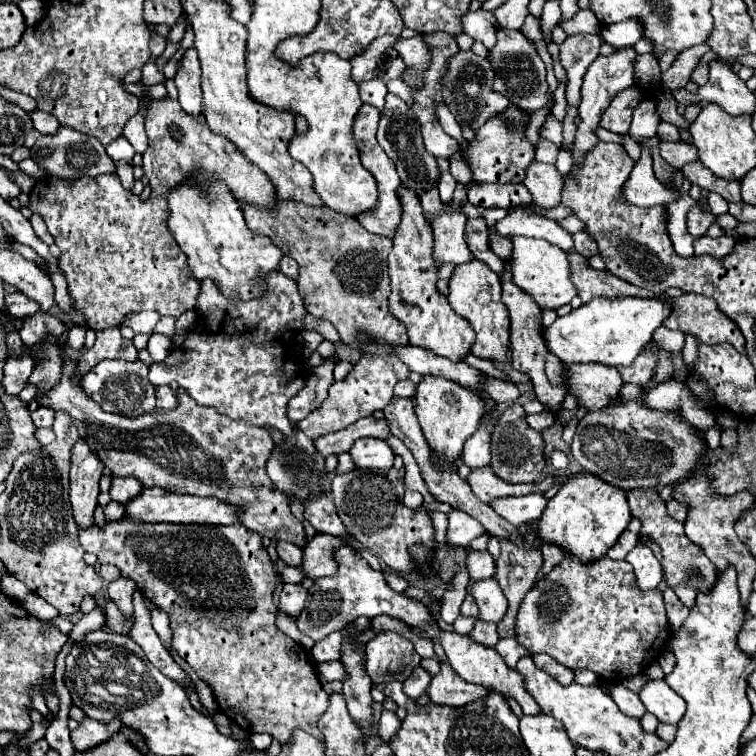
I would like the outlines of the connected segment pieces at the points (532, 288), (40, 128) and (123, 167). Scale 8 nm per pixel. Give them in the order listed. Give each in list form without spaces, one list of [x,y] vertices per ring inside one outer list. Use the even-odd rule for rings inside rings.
[[[515,236],[511,238],[511,242],[513,242],[513,256],[511,256],[513,282],[521,286],[525,292],[529,292],[541,308],[555,310],[563,304],[569,304],[571,298],[577,296],[577,288],[571,282],[571,264],[567,260],[567,254],[559,246],[553,246],[547,240],[525,238],[525,236]]]
[[[33,110],[33,112],[29,112],[29,116],[33,120],[33,128],[41,134],[55,134],[57,128],[61,126],[57,122],[57,118],[53,118],[51,114],[45,114],[43,110]]]
[[[115,162],[115,166],[117,166],[117,176],[119,176],[119,180],[121,180],[121,184],[125,186],[125,188],[133,188],[133,182],[135,182],[135,178],[133,178],[133,166],[131,164],[127,164],[127,162]]]

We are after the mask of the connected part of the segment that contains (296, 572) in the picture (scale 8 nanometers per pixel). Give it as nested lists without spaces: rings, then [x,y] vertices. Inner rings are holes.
[[[301,566],[299,568],[283,568],[281,570],[281,578],[283,578],[283,582],[297,584],[297,582],[303,580],[303,570],[301,570]]]

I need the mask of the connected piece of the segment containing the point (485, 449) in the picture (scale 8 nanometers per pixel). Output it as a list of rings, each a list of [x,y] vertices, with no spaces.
[[[473,390],[473,392],[483,400],[485,416],[481,418],[479,428],[471,434],[471,438],[465,442],[465,448],[463,448],[463,462],[471,470],[491,464],[491,434],[493,434],[491,412],[497,408],[497,404],[491,396],[487,396],[485,392],[479,392],[479,390]]]

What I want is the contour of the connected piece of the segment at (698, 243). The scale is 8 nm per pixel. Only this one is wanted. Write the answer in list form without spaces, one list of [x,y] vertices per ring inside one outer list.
[[[719,236],[719,238],[697,238],[695,240],[695,254],[697,256],[703,256],[703,254],[709,254],[709,256],[715,256],[715,258],[725,258],[727,254],[731,254],[735,246],[735,240],[729,238],[729,236]]]

